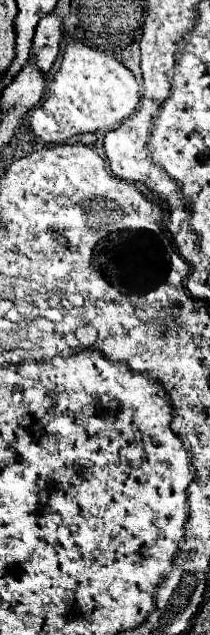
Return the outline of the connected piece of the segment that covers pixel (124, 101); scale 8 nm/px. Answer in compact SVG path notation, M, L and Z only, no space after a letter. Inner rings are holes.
M72 40L70 44L66 44L60 70L54 74L54 80L46 88L44 102L36 106L32 114L28 114L28 122L32 132L46 142L44 147L53 144L88 146L88 140L80 138L84 138L86 134L94 134L92 132L96 130L116 128L120 122L132 116L136 106L138 106L138 82L134 74L118 58L96 48L90 48L80 40L76 42Z

